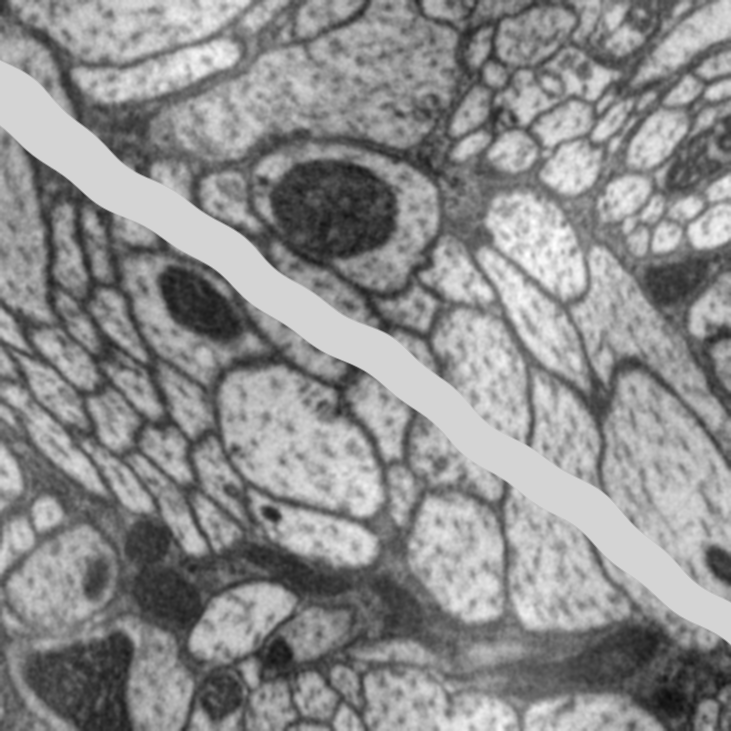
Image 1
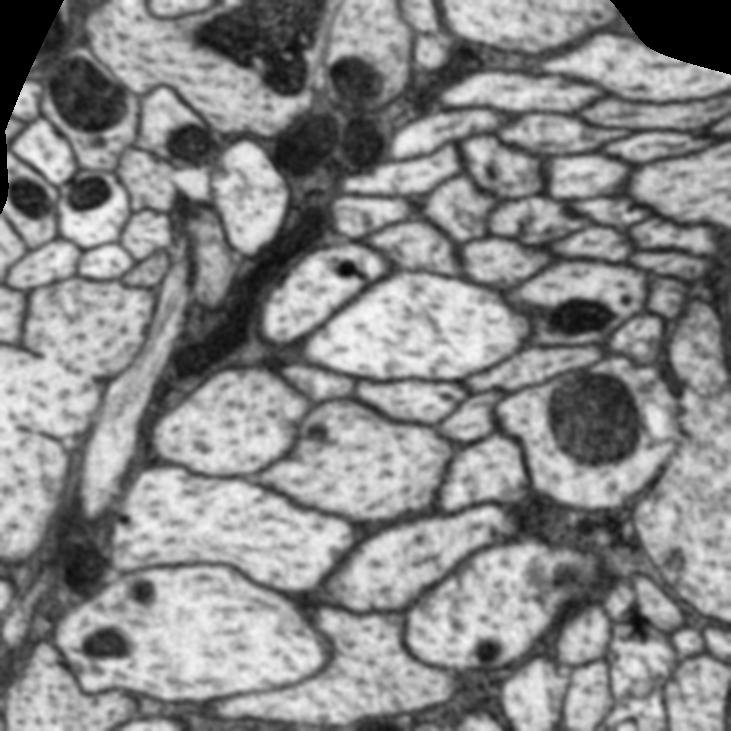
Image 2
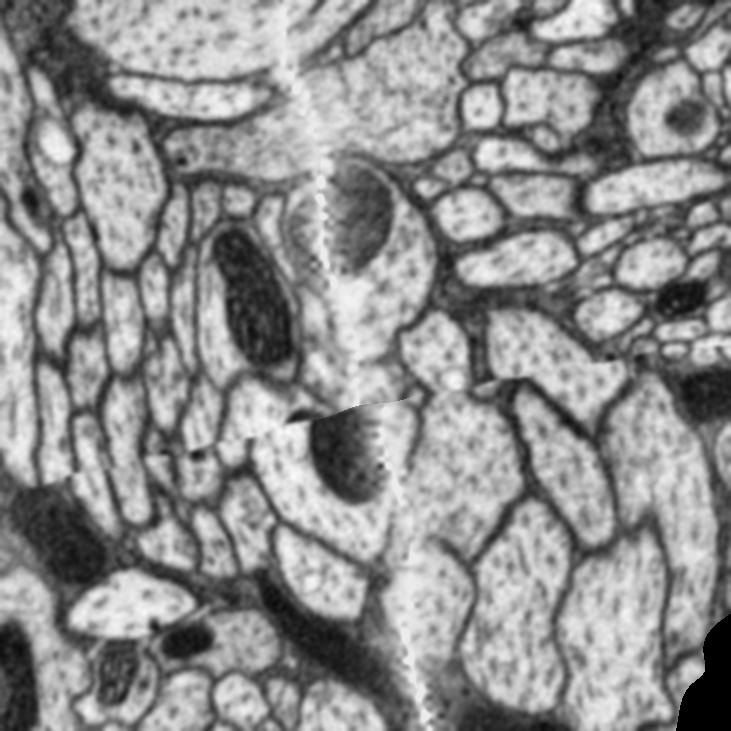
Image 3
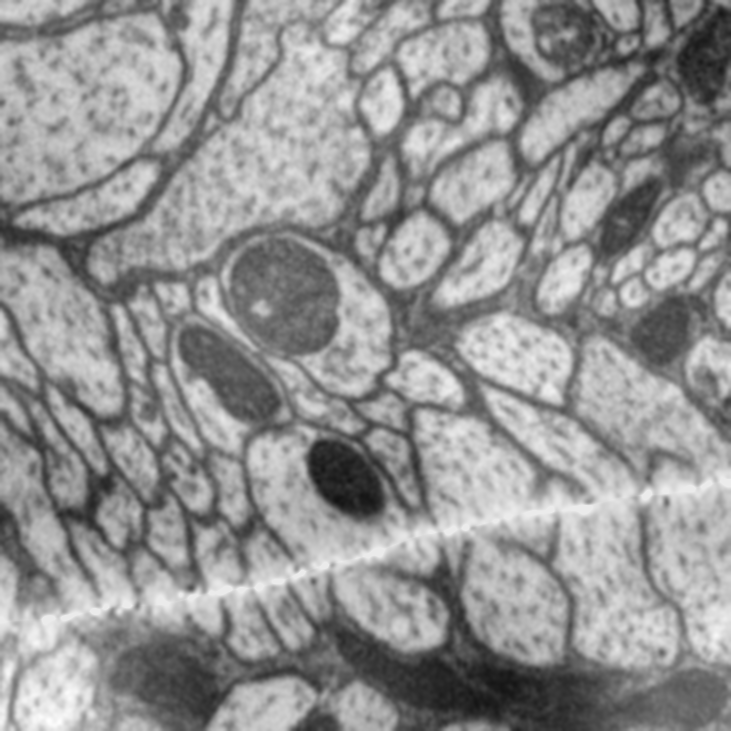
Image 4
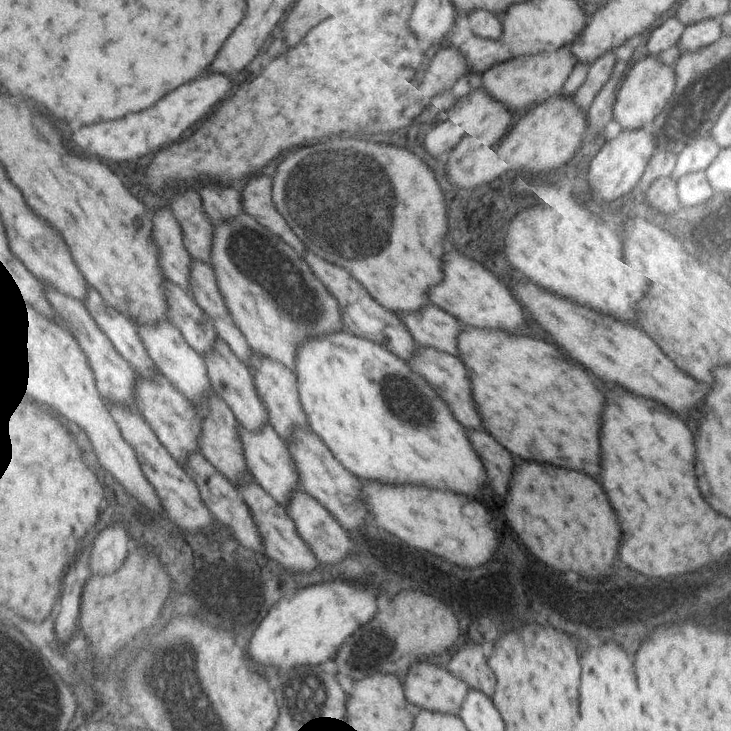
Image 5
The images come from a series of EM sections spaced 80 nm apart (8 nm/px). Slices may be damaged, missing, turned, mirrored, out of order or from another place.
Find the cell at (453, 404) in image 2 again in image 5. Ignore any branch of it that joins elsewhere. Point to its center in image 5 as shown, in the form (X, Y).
(447, 373)

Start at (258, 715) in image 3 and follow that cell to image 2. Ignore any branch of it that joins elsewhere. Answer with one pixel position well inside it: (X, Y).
(144, 234)

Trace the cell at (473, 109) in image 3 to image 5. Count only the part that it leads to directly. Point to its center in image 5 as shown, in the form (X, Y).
(433, 20)

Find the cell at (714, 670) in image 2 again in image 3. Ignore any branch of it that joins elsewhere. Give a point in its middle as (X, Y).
(564, 102)

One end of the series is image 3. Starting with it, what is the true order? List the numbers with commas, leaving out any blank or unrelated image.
3, 4, 5, 1, 2

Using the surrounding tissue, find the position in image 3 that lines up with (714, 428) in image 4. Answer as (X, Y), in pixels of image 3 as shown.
(713, 490)

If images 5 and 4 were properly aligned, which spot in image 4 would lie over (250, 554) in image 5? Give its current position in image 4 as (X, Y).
(205, 629)

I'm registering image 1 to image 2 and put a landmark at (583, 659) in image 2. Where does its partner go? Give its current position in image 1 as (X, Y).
(539, 139)

